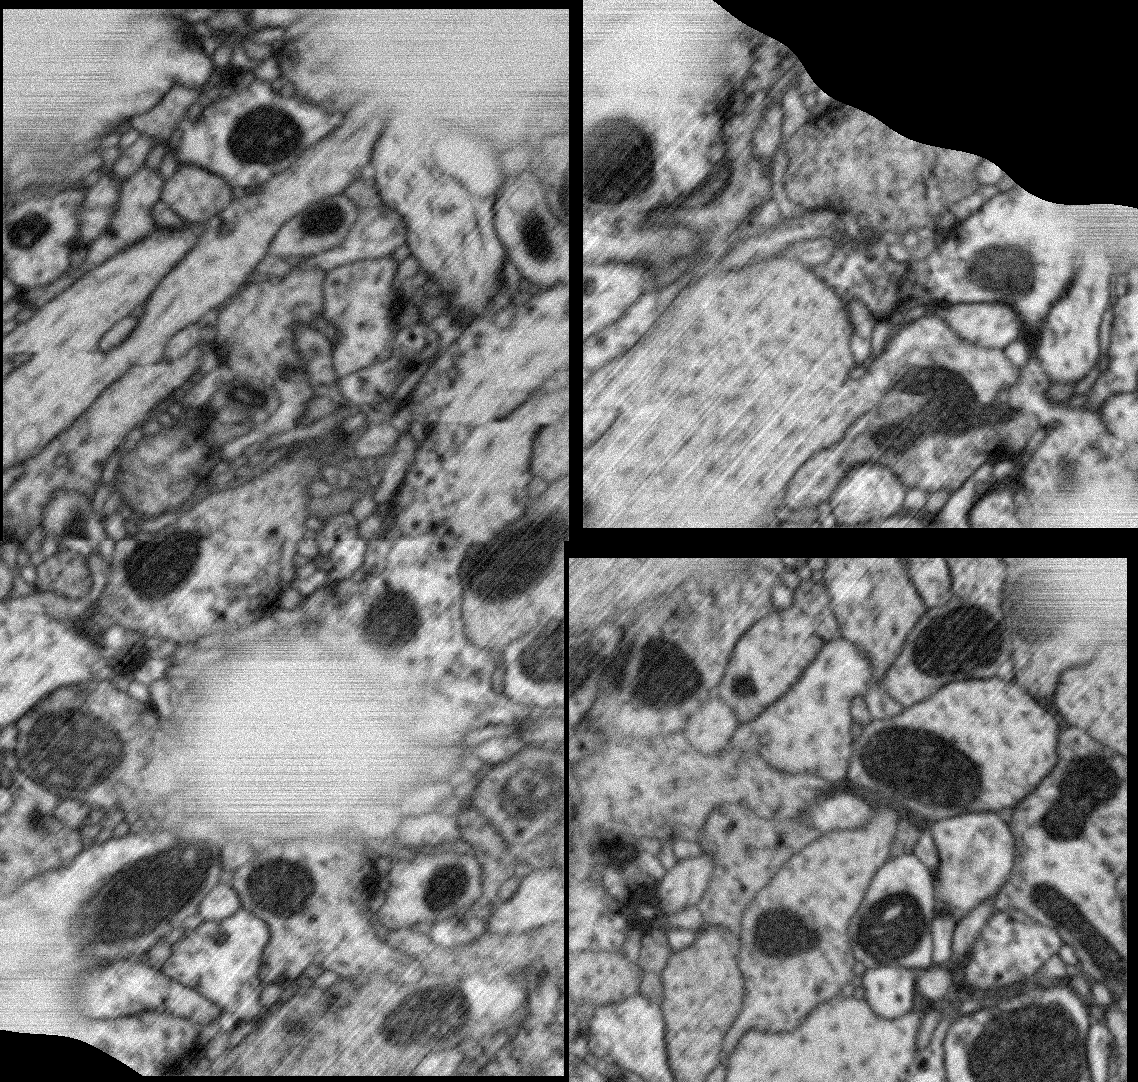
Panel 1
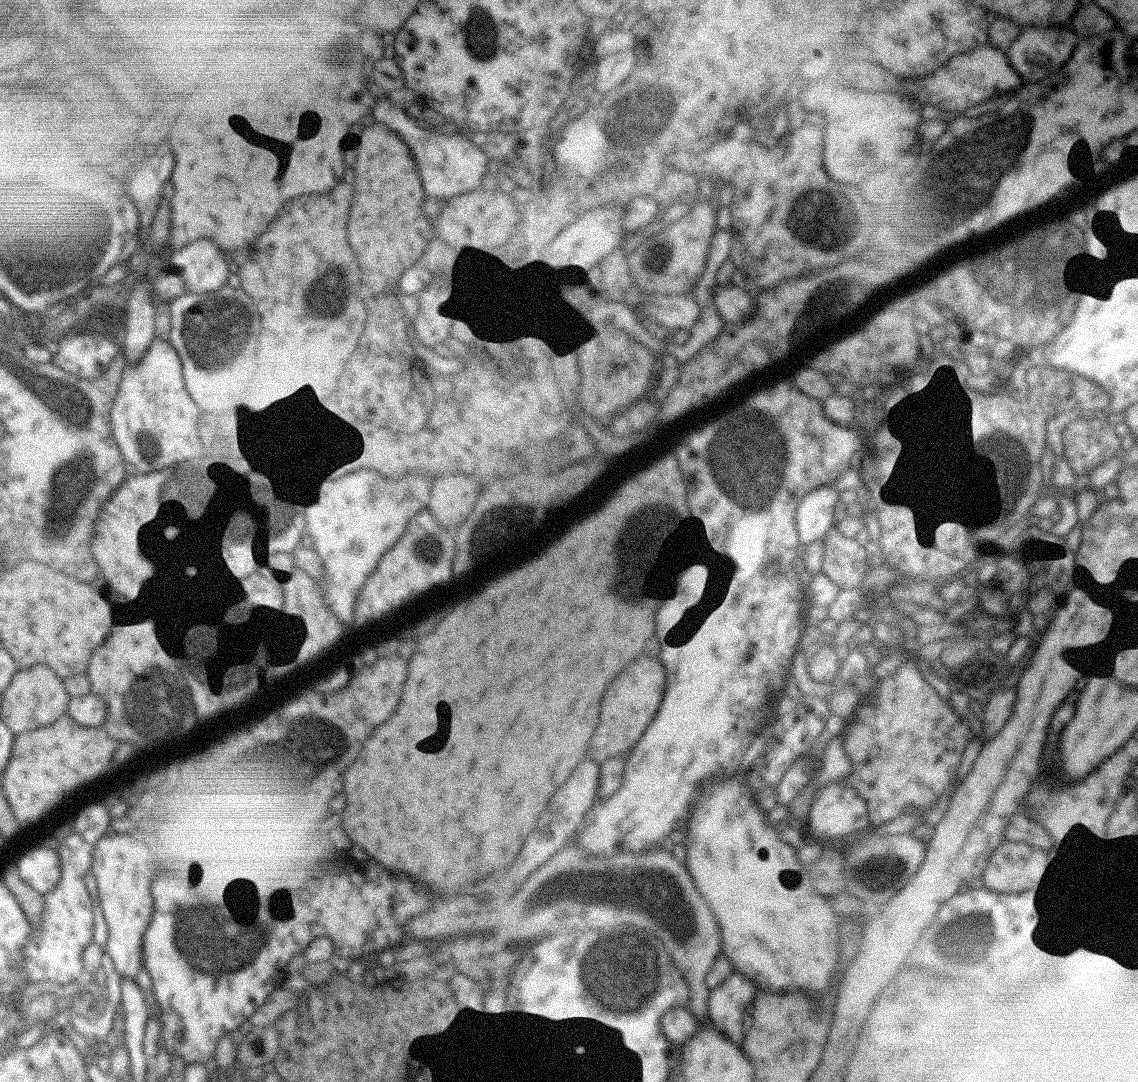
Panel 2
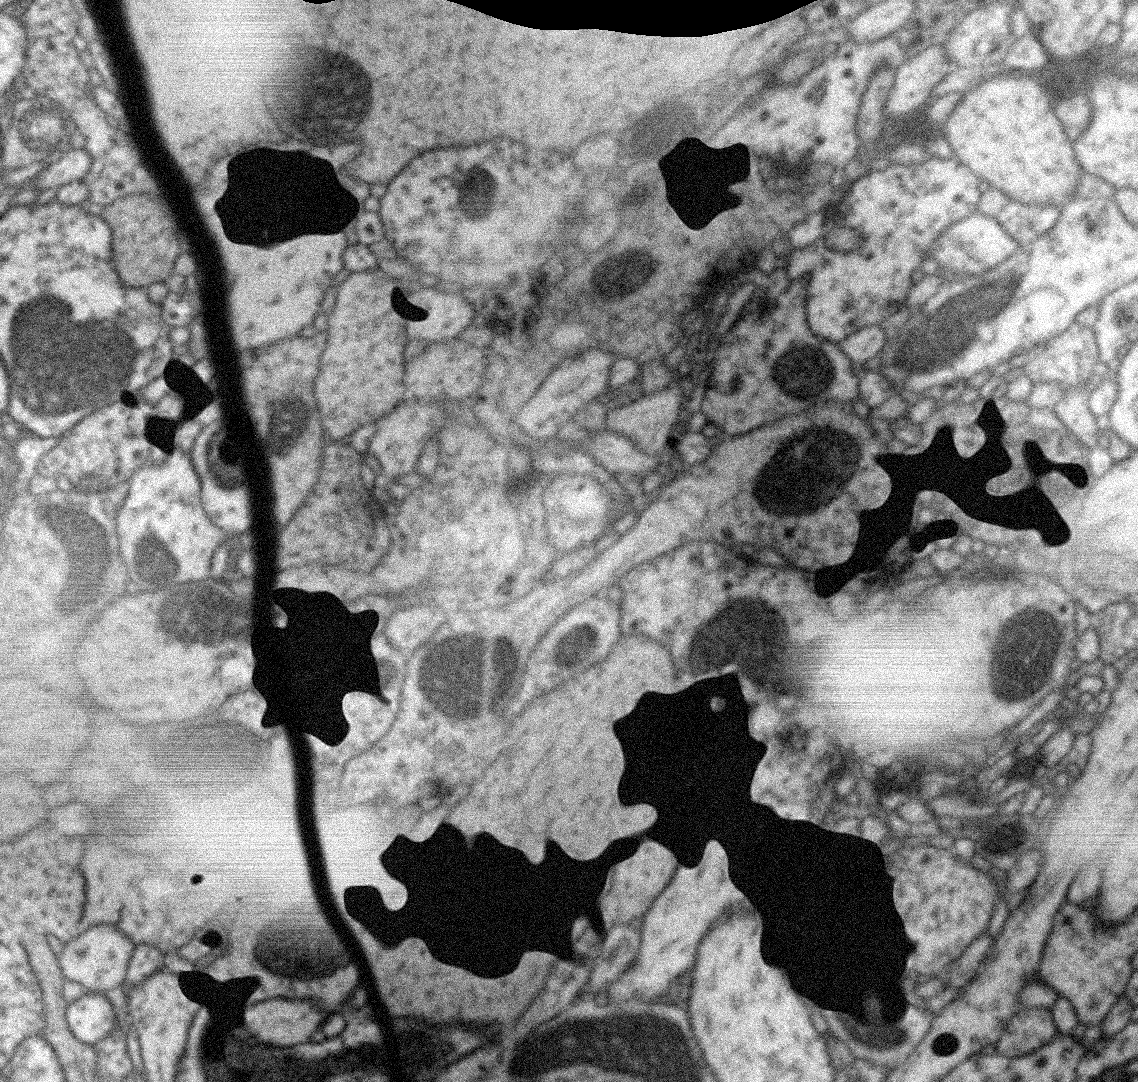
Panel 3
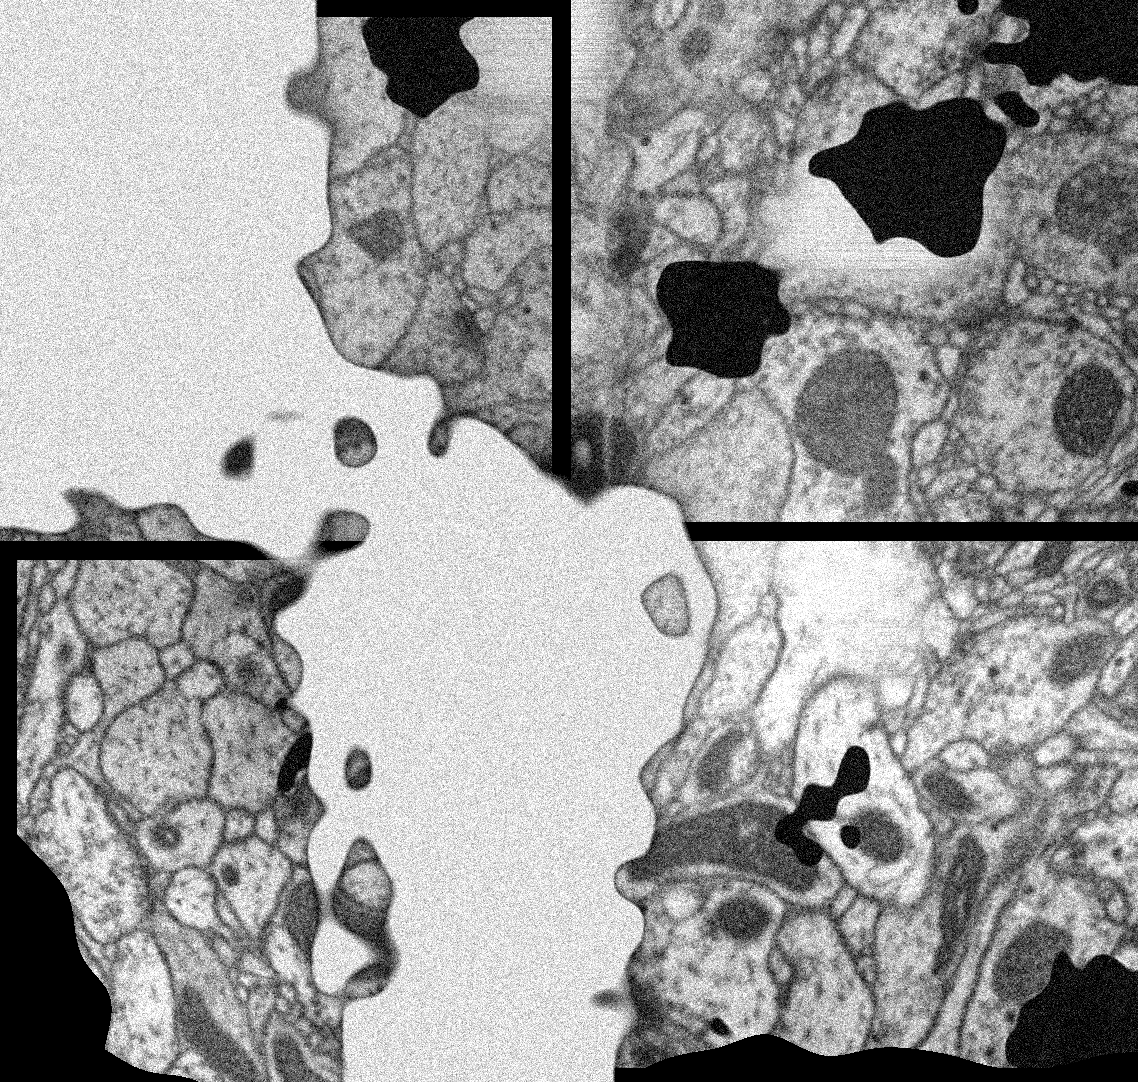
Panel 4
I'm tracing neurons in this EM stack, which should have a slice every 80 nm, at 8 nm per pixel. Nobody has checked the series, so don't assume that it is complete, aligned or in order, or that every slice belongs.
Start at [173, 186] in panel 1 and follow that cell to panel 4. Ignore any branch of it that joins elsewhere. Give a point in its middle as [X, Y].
[1135, 787]

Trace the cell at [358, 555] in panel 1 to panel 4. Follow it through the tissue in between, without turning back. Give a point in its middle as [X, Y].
[928, 445]

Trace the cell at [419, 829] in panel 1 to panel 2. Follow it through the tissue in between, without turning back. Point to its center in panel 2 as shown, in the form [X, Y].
[672, 312]

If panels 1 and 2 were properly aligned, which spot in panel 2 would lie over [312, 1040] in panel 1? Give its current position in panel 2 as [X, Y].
[751, 69]

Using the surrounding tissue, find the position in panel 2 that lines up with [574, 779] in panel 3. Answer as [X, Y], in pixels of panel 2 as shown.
[549, 605]

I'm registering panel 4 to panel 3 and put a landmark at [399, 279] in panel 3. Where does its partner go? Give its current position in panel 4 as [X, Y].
[466, 104]

